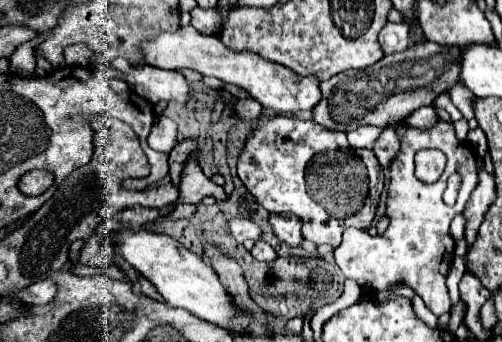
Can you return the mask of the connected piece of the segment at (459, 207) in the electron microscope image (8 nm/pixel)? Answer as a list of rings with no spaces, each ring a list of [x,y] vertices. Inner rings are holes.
[[[439,119],[437,125],[431,129],[409,127],[401,139],[399,153],[391,161],[391,181],[389,181],[389,189],[387,189],[387,217],[389,217],[387,231],[383,235],[371,237],[367,231],[347,229],[343,233],[343,243],[335,249],[335,261],[337,261],[339,269],[343,271],[345,279],[353,279],[361,287],[373,287],[375,291],[383,291],[383,289],[389,289],[393,285],[403,283],[403,285],[411,287],[425,301],[427,309],[433,311],[435,315],[449,313],[451,299],[449,299],[449,291],[447,291],[445,281],[447,281],[447,273],[449,273],[449,267],[453,261],[453,251],[455,251],[455,241],[449,233],[449,223],[457,213],[461,213],[465,209],[465,203],[469,201],[471,191],[477,187],[477,181],[479,181],[477,179],[477,157],[473,155],[469,145],[459,143],[459,139],[455,137],[453,121]],[[421,149],[441,149],[447,155],[447,175],[441,175],[441,179],[435,185],[425,185],[415,177],[414,156]],[[451,173],[461,173],[461,177],[463,177],[461,189],[459,189],[459,199],[453,207],[445,205],[445,201],[443,201],[443,191],[447,187],[447,179]]]

